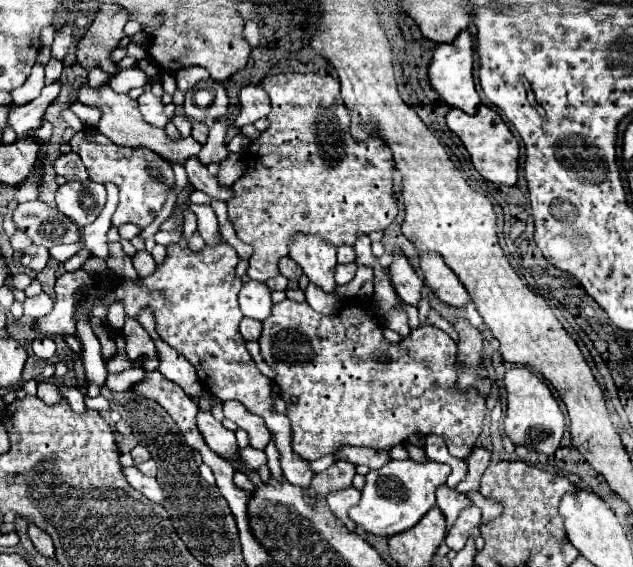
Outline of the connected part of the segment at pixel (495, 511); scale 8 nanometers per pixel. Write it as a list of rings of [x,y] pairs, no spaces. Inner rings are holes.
[[[469,494],[467,496],[471,499],[471,502],[481,510],[483,522],[489,522],[489,520],[501,516],[503,506],[501,506],[497,500],[489,500],[489,498],[485,498],[483,494]]]

